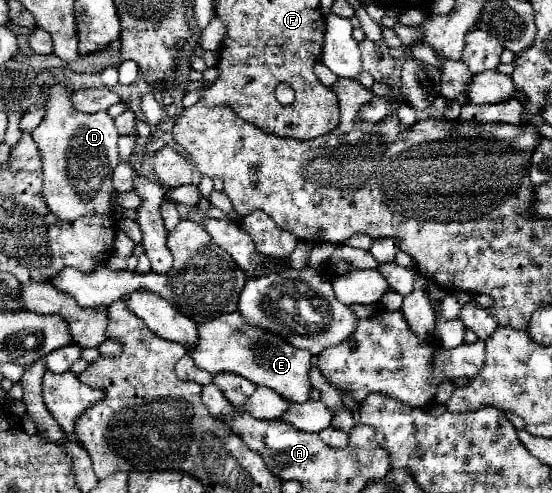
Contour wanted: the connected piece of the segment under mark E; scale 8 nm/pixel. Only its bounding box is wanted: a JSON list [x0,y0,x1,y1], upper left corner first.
[188,312,310,402]

